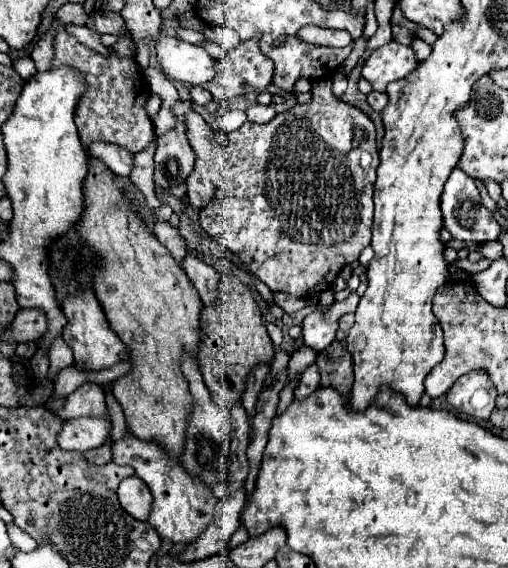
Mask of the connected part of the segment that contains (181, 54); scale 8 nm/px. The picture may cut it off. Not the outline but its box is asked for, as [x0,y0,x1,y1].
[156,35,216,85]

